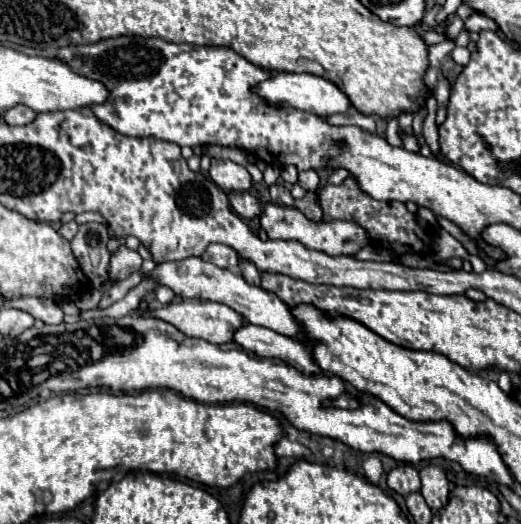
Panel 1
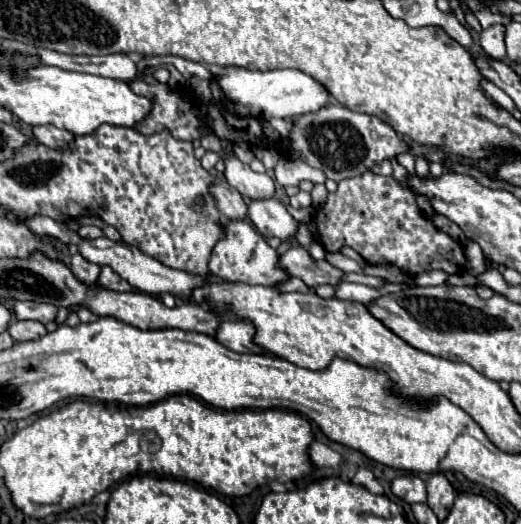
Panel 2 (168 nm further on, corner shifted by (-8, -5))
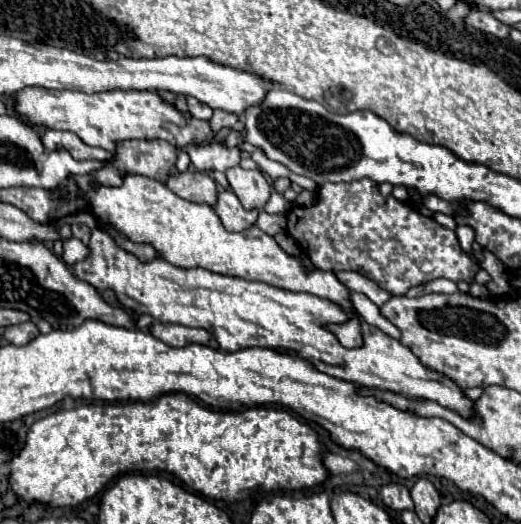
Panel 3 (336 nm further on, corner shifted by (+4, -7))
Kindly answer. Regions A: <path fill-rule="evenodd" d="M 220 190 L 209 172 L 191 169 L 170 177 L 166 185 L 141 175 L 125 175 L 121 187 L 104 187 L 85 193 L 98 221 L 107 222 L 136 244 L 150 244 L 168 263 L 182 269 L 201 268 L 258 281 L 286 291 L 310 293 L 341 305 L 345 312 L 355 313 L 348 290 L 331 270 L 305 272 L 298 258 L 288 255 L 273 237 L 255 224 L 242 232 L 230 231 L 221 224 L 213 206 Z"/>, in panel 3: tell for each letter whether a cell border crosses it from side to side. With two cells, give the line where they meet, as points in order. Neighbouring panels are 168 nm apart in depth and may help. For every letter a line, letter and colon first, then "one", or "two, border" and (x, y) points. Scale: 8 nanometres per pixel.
A: two, border (166, 184), (179, 196), (187, 200), (199, 203), (204, 202), (212, 206)

